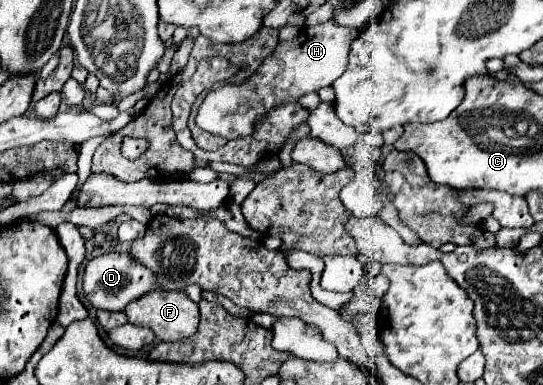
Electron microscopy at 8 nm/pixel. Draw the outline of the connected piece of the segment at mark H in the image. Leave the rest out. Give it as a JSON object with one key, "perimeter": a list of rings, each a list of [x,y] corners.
{"perimeter":[[[334,20],[316,24],[314,28],[302,28],[296,40],[280,42],[272,56],[264,60],[260,70],[250,80],[244,84],[224,84],[210,90],[198,106],[196,126],[224,136],[226,140],[250,136],[264,112],[278,104],[298,102],[300,96],[330,86],[346,68],[348,50],[354,36],[358,36],[358,30],[334,24]]]}

